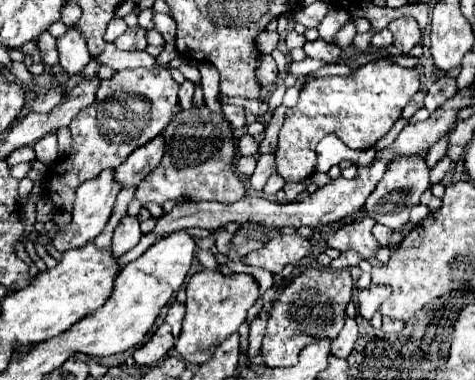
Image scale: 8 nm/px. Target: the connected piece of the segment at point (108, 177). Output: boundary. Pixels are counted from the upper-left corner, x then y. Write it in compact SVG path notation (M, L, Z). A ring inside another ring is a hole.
M114 169L100 171L98 177L84 181L76 191L72 225L66 227L66 229L60 229L60 233L54 237L54 249L62 253L62 251L68 251L68 249L74 249L74 247L82 247L88 241L92 241L96 235L100 235L102 229L106 227L110 215L112 215L112 207L116 203L118 193L120 193L120 183L116 181L116 171Z

